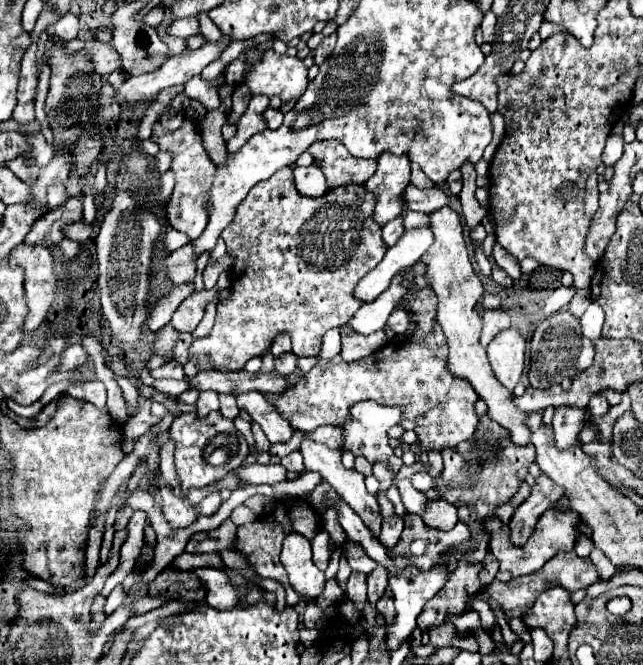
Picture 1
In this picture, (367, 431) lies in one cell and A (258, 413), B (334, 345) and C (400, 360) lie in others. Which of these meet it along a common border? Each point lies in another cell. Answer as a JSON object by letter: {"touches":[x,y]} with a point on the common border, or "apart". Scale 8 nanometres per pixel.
{"A":"apart","B":"apart","C":{"touches":[377,403]}}

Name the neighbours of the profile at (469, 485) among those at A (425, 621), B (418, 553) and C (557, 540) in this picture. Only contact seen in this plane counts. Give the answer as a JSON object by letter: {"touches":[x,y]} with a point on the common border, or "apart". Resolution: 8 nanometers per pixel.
{"A":{"touches":[467,560]},"B":{"touches":[462,541]},"C":{"touches":[486,531]}}

